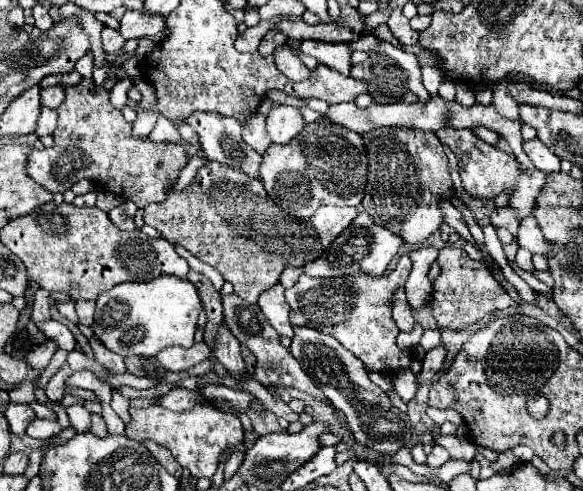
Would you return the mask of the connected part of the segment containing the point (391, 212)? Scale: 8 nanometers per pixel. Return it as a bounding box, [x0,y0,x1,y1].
[362,127,454,243]

